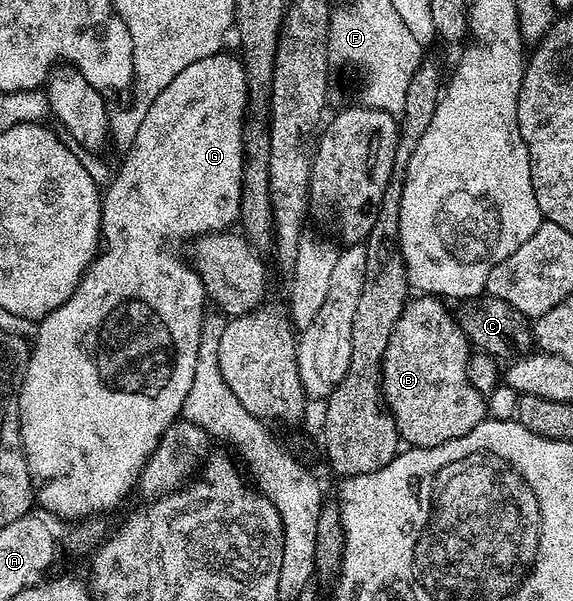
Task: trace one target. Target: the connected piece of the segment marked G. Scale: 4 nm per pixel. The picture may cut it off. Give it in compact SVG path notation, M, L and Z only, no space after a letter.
M220 50L213 53L209 58L201 58L197 62L193 62L193 66L185 66L185 70L181 70L181 74L177 74L177 78L173 78L173 82L169 82L169 86L165 86L165 90L161 90L161 94L157 94L157 98L152 102L149 110L145 114L145 122L141 122L141 126L137 130L137 138L133 138L133 146L128 152L122 153L121 159L123 159L123 161L120 162L119 169L116 170L115 177L111 180L111 185L105 188L105 191L102 193L103 211L99 213L101 247L98 256L96 256L95 261L87 267L87 271L79 277L79 287L75 289L75 293L72 294L64 304L59 306L57 310L50 312L49 315L38 321L37 328L39 328L39 333L35 336L35 344L33 340L33 347L30 349L27 358L27 369L23 375L23 385L19 387L19 433L21 434L21 442L23 443L23 453L27 459L29 474L31 475L31 489L35 491L35 500L37 501L38 507L40 504L45 511L51 512L47 514L50 514L52 517L62 518L68 522L79 522L84 518L95 518L103 514L99 512L113 511L134 488L136 491L143 474L143 467L147 465L147 460L155 452L155 448L159 444L159 439L169 430L171 424L174 424L176 420L180 419L182 404L185 402L186 395L189 394L189 388L193 385L194 370L197 368L198 344L201 342L202 324L205 309L207 308L205 306L209 304L209 297L195 269L191 267L186 259L178 260L178 258L171 253L171 248L167 245L167 240L184 240L184 242L190 242L194 240L196 236L206 236L209 232L221 232L230 229L232 225L238 221L239 207L241 206L241 186L243 185L243 161L245 159L243 150L245 141L245 119L243 120L243 115L245 117L248 115L249 101L247 99L247 75L243 69L243 61L238 55L235 56L230 56L227 50Z

